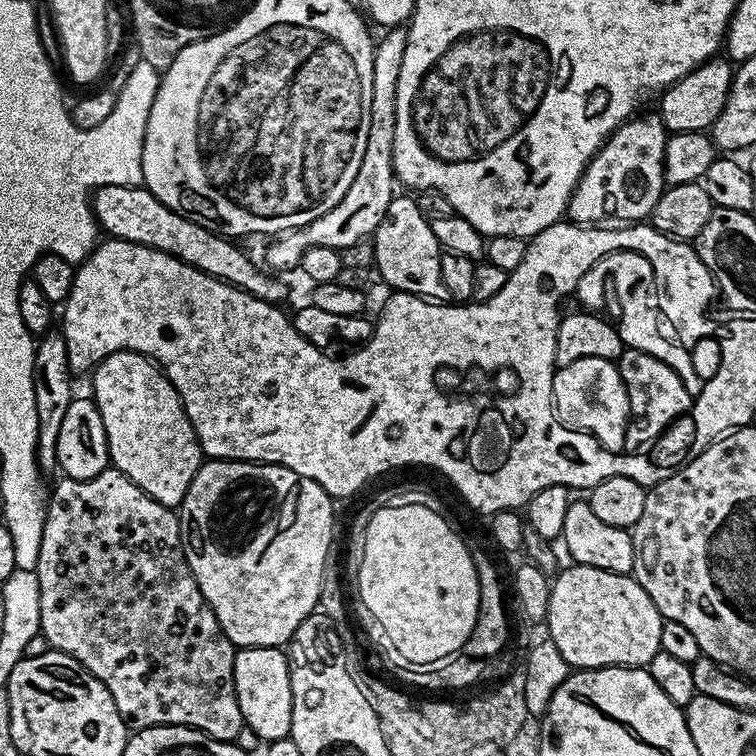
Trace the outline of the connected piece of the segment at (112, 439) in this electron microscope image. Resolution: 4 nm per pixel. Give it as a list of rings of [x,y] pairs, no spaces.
[[[115,352],[104,357],[91,373],[91,399],[96,402],[98,414],[102,414],[102,426],[106,426],[108,439],[108,458],[111,467],[117,468],[122,475],[130,478],[150,498],[162,506],[176,510],[186,498],[186,490],[194,474],[202,463],[200,443],[196,431],[184,412],[184,403],[176,392],[175,386],[159,367],[147,356],[137,352]]]

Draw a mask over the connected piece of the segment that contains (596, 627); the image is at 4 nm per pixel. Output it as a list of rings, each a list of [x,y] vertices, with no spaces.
[[[573,563],[572,568],[566,567],[551,581],[552,593],[550,594],[550,606],[548,607],[548,618],[546,627],[550,635],[550,642],[558,650],[558,654],[562,654],[562,658],[566,658],[569,669],[583,670],[586,668],[644,668],[654,658],[654,654],[660,652],[660,639],[662,638],[662,626],[664,625],[664,617],[660,615],[659,610],[654,606],[654,602],[650,602],[650,594],[646,594],[646,590],[642,590],[642,586],[637,582],[635,576],[625,574],[623,572],[607,572],[606,570],[598,570],[594,566],[586,566],[585,564]]]

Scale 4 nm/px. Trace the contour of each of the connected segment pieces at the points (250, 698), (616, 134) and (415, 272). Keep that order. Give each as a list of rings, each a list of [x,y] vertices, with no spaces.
[[[241,648],[234,658],[234,690],[245,725],[261,742],[287,740],[292,735],[292,687],[288,657],[280,648]]]
[[[633,115],[631,118],[619,124],[608,135],[603,146],[592,156],[592,160],[584,167],[580,175],[580,181],[576,184],[571,198],[568,199],[567,219],[574,224],[596,226],[599,220],[624,220],[620,222],[632,222],[628,220],[640,220],[651,217],[658,198],[665,190],[664,183],[664,155],[666,154],[666,142],[670,135],[659,115],[640,116]]]
[[[393,195],[382,222],[376,227],[375,240],[376,268],[380,271],[381,278],[389,284],[389,289],[409,292],[433,304],[449,303],[446,286],[442,286],[442,247],[417,201],[412,201],[408,196]]]

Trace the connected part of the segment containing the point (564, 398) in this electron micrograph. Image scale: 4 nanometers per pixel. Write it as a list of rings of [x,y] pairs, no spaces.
[[[582,356],[568,366],[558,368],[552,376],[553,408],[566,427],[576,432],[589,432],[602,447],[616,455],[624,452],[625,430],[631,412],[619,365],[600,357]]]

